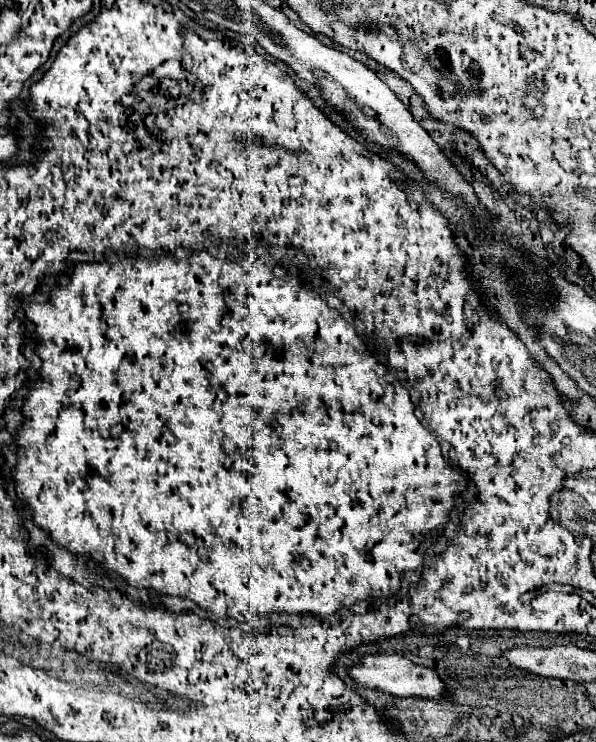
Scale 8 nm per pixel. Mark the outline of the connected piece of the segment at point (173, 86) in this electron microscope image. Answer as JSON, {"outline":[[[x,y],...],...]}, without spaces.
{"outline":[[[164,79],[160,81],[160,93],[170,97],[170,99],[176,99],[178,95],[182,93],[192,93],[192,83],[190,81],[184,81],[184,79]]]}

